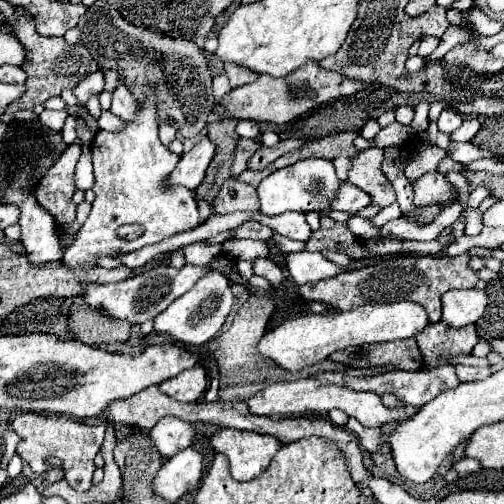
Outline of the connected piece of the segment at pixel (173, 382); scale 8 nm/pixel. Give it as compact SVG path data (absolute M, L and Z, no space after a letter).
M196 364L190 370L184 370L182 374L178 374L178 376L160 384L160 390L166 396L172 396L180 402L200 400L202 394L206 392L206 388L208 388L208 374L200 364Z

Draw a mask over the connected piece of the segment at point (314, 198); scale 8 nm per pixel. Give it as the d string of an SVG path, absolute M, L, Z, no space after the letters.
M306 158L292 166L280 168L260 182L258 200L260 212L266 216L280 216L284 212L306 212L306 210L330 210L328 200L334 196L342 182L338 180L332 162L322 158Z

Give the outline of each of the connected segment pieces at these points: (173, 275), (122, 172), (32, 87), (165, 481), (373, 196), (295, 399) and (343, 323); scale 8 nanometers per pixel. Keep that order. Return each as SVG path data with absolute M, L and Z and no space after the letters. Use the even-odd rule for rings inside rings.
M186 264L184 268L176 270L172 266L156 266L146 270L144 274L138 274L134 278L128 278L124 282L118 284L106 284L106 286L88 286L84 292L84 300L90 308L104 308L110 316L120 318L120 320L128 320L132 324L142 324L146 320L156 318L162 310L166 310L170 306L170 302L174 302L176 298L180 298L184 292L188 292L204 274L208 272L208 268L204 266L192 266Z
M148 84L144 90L144 98L140 102L136 102L136 114L132 122L126 122L122 130L118 132L96 132L92 144L92 162L94 162L94 176L96 182L92 186L92 190L96 192L96 198L92 202L92 212L86 220L86 224L82 226L82 230L76 236L76 242L64 250L64 262L70 266L90 266L96 264L98 256L110 256L116 252L132 252L138 250L146 244L156 244L164 238L170 238L178 232L184 230L192 230L196 226L202 224L200 216L198 216L198 208L196 208L196 200L194 194L186 188L166 188L162 182L166 180L166 176L174 170L176 162L180 160L180 156L172 154L158 138L158 110L156 110L156 84ZM126 224L140 224L144 228L143 235L134 240L122 240L118 238L118 228L126 226Z
M12 14L10 18L4 18L2 24L4 24L6 30L10 30L10 34L18 36L18 42L26 48L26 60L22 62L20 68L28 76L26 92L14 104L6 106L6 114L14 114L16 110L22 110L22 108L30 108L32 110L36 104L44 104L48 98L58 96L62 92L62 88L74 88L84 78L84 74L90 74L90 72L98 70L98 64L94 62L94 58L90 56L86 46L68 44L64 38L38 36L30 16Z
M186 448L186 452L178 452L158 470L154 478L154 492L170 502L176 502L180 496L198 486L202 468L204 456L194 448Z
M380 148L362 150L354 166L350 168L348 182L356 184L366 194L370 194L370 206L386 208L396 202L396 192L380 170L382 160L384 160L384 150Z
M294 380L294 382L276 382L268 388L264 388L262 392L254 394L252 398L246 400L250 412L258 414L258 416L298 416L304 412L328 412L332 408L340 408L344 410L348 416L358 418L360 424L364 426L384 426L386 422L394 422L400 418L408 418L414 416L416 408L414 406L402 406L402 408L394 408L388 410L380 396L374 392L354 392L350 388L344 386L334 386L334 384L318 384L314 380Z
M394 302L394 304L366 304L362 308L354 308L348 312L334 312L334 314L306 314L296 316L280 324L278 328L266 332L258 344L258 350L264 358L276 362L278 366L296 372L308 364L316 364L328 358L332 352L360 346L360 344L374 344L374 342L388 342L396 338L412 338L424 330L428 324L428 316L424 308L416 302Z

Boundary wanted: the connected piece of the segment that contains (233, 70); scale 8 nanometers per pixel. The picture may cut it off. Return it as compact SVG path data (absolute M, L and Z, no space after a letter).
M226 64L226 76L228 76L228 82L230 82L230 88L236 88L236 86L242 86L242 84L252 84L258 74L256 72L250 72L242 66L236 66L236 64Z

